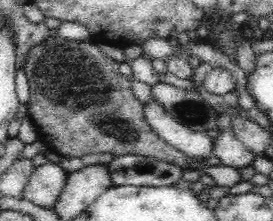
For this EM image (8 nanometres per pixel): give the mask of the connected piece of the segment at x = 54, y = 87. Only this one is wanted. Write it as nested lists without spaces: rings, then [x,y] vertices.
[[[49,36],[29,49],[25,66],[30,86],[30,99],[25,104],[27,115],[36,125],[38,140],[42,140],[58,156],[134,154],[174,164],[187,172],[188,176],[204,173],[204,168],[198,169],[195,165],[204,165],[206,159],[192,159],[152,132],[144,119],[144,105],[134,96],[131,77],[121,75],[118,62],[104,55],[96,42]]]

